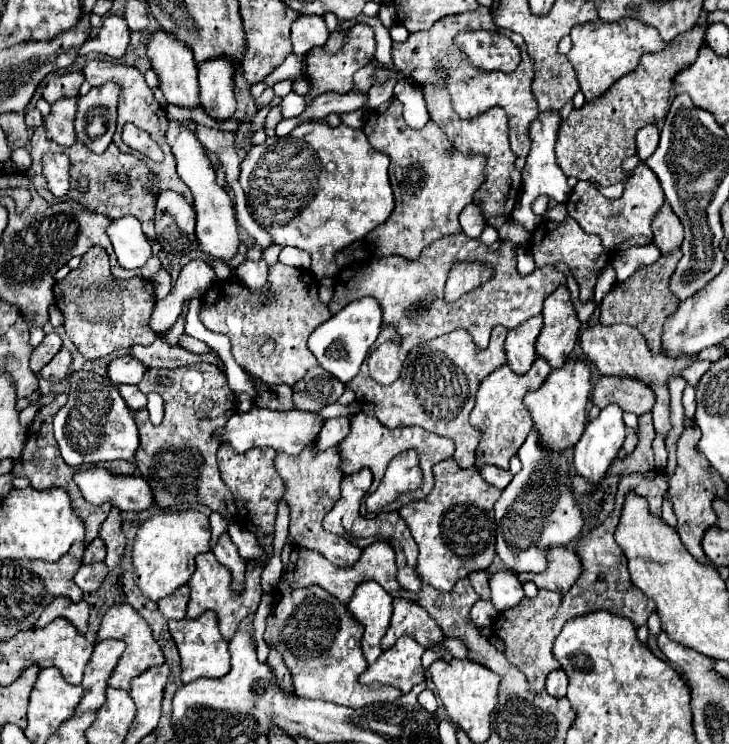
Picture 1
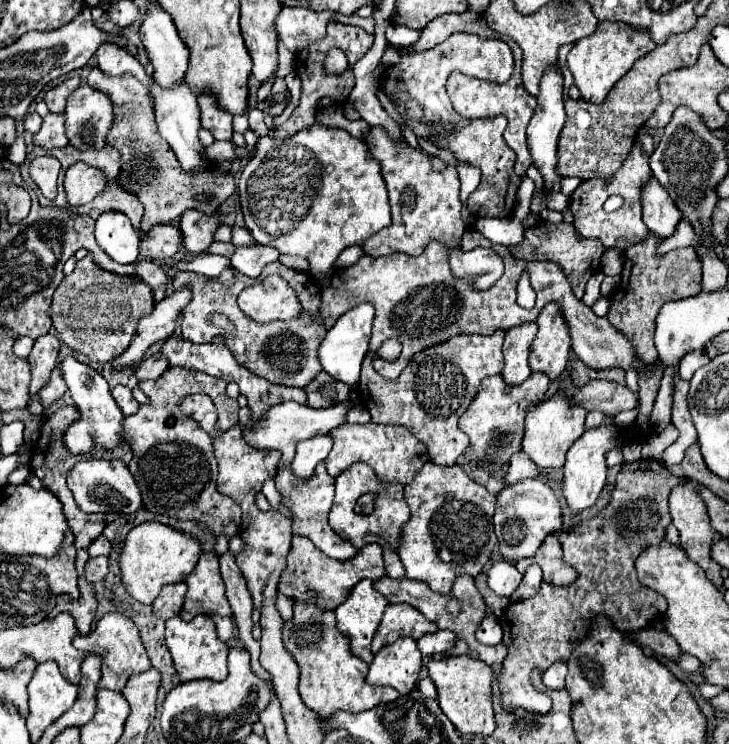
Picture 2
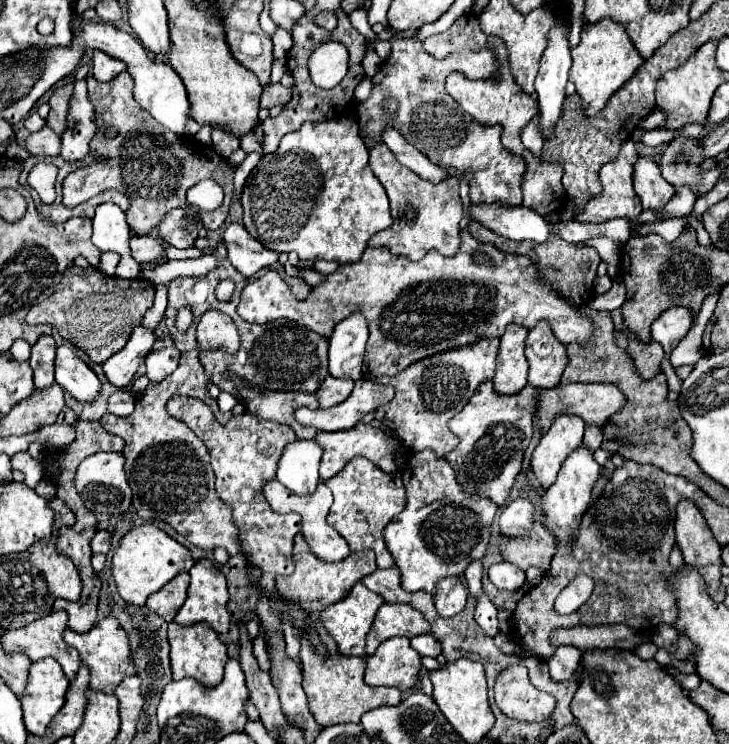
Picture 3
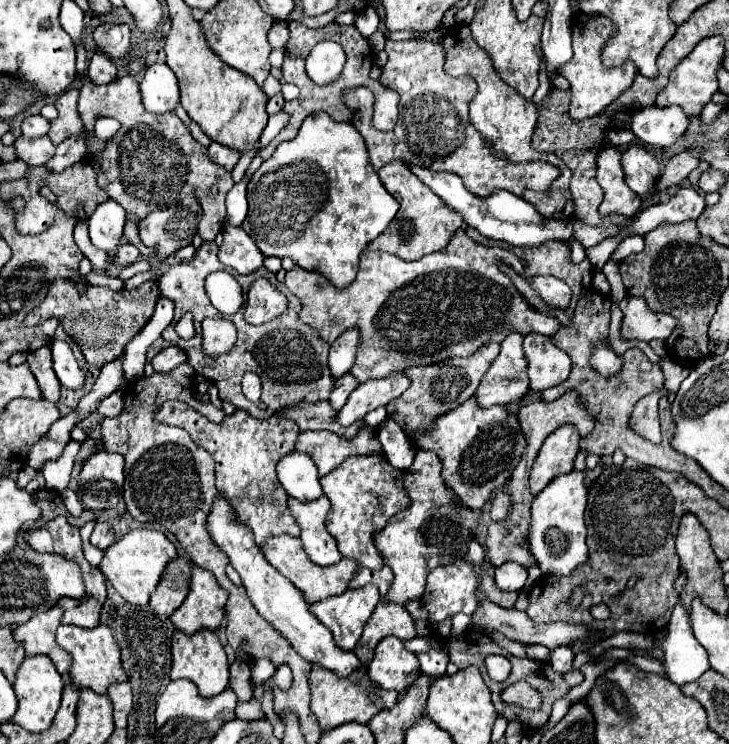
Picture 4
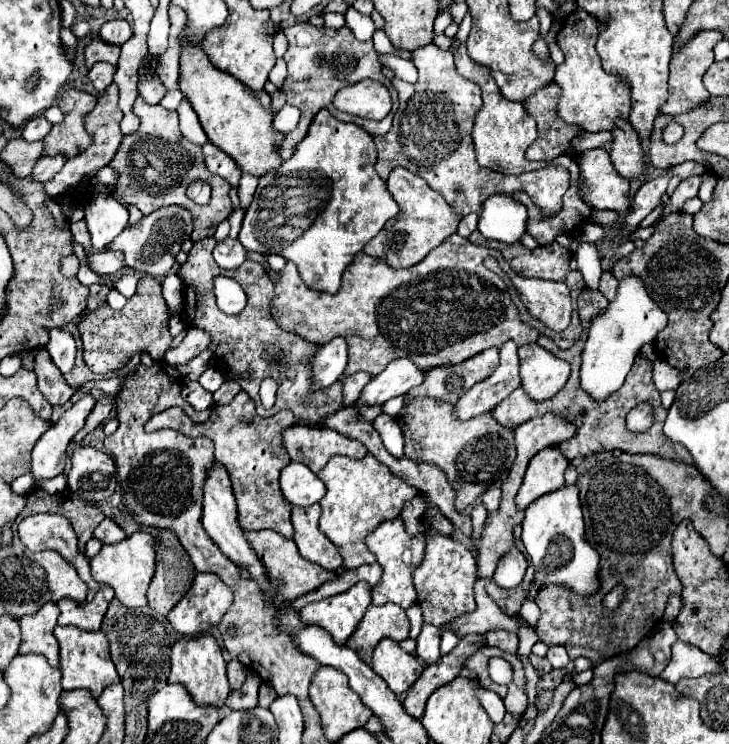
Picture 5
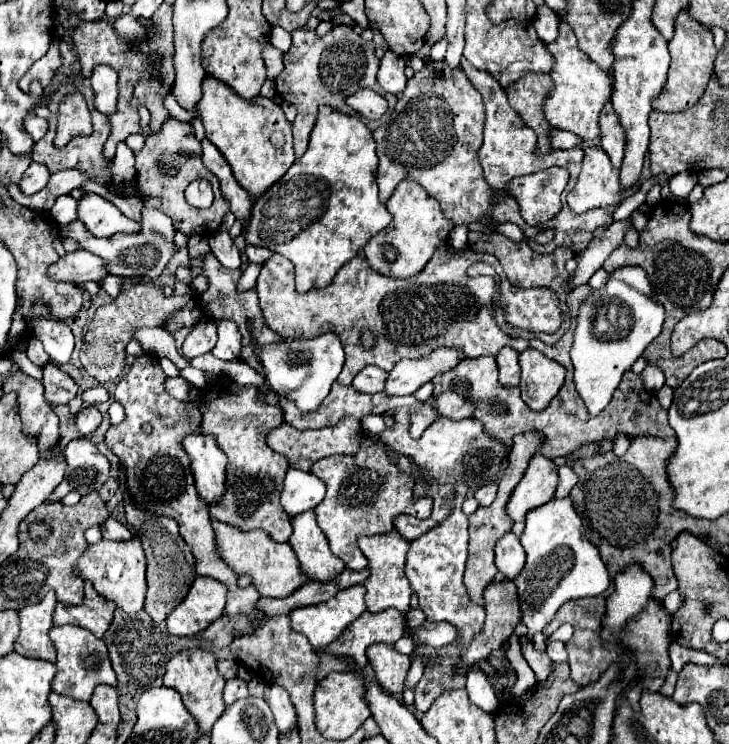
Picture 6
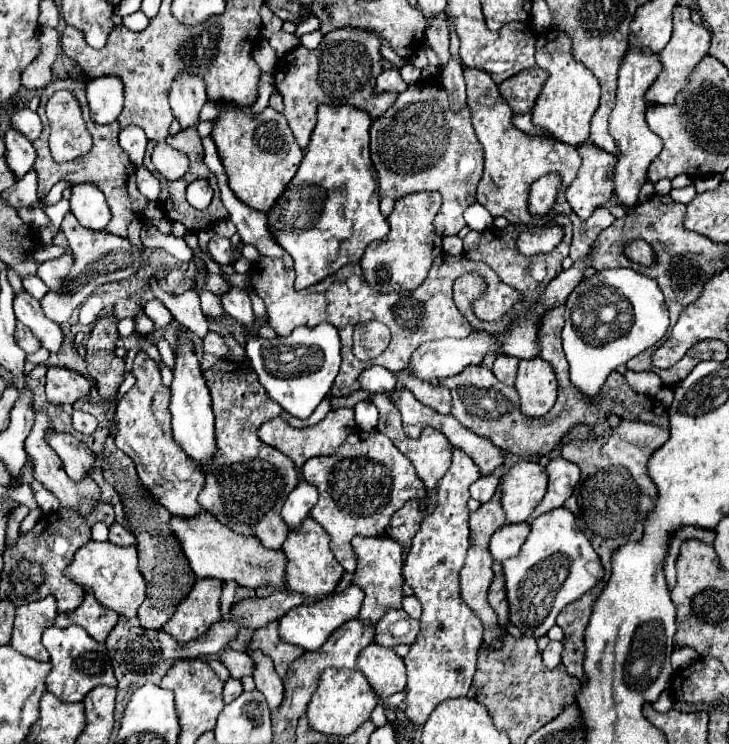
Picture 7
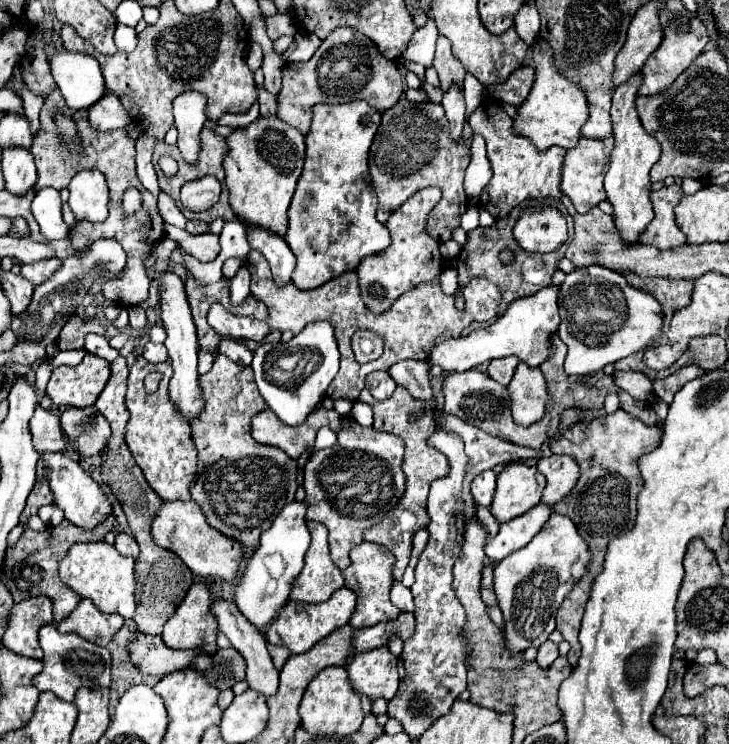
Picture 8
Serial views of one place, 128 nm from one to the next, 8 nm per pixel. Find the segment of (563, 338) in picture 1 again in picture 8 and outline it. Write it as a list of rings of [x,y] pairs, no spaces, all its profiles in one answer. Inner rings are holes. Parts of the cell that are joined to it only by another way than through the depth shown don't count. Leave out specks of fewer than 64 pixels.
[[[520,362],[508,390],[510,410],[516,424],[530,426],[542,420],[548,402],[548,386],[540,368],[530,368],[528,364]]]

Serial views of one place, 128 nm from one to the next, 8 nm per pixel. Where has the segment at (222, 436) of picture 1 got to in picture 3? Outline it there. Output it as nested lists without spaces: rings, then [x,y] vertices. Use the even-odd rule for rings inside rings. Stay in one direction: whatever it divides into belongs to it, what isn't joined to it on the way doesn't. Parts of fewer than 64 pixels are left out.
[[[358,380],[352,394],[336,404],[334,408],[296,408],[294,418],[302,426],[312,426],[316,430],[338,432],[356,426],[370,410],[376,410],[380,404],[392,398],[392,388],[378,386],[368,380]]]

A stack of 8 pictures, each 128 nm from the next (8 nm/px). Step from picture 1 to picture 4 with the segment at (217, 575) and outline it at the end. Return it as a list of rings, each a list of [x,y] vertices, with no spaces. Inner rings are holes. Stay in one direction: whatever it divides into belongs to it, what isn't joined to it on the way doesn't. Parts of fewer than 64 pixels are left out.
[[[192,566],[190,594],[170,620],[186,634],[194,634],[200,628],[216,630],[222,624],[226,600],[228,592],[216,582],[214,574],[200,566]]]

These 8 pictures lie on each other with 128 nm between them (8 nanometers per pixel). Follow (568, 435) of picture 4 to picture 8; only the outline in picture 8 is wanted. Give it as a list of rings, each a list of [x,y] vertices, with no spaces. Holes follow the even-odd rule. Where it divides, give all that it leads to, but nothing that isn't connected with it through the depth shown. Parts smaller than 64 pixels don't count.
[[[524,462],[506,464],[498,476],[498,486],[490,512],[502,522],[510,522],[526,514],[540,502],[542,490],[546,486],[544,476],[536,466],[526,466]]]

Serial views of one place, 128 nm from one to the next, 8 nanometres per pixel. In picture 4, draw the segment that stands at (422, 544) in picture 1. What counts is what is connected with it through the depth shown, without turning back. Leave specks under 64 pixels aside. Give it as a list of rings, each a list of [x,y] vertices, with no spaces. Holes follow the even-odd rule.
[[[418,450],[416,458],[414,458],[414,464],[408,470],[404,470],[404,490],[406,490],[406,494],[410,498],[410,506],[406,510],[400,510],[398,514],[394,514],[390,518],[390,522],[386,524],[386,528],[380,530],[378,536],[374,536],[374,544],[382,552],[384,562],[394,570],[394,582],[392,582],[390,592],[384,598],[384,602],[404,604],[408,600],[422,598],[428,570],[438,568],[438,566],[448,566],[454,560],[464,558],[466,552],[468,552],[468,544],[472,540],[476,540],[476,536],[478,536],[482,510],[472,510],[472,508],[460,506],[454,500],[456,498],[454,490],[444,482],[440,472],[442,472],[442,462],[436,456],[436,452],[432,452],[432,450]]]

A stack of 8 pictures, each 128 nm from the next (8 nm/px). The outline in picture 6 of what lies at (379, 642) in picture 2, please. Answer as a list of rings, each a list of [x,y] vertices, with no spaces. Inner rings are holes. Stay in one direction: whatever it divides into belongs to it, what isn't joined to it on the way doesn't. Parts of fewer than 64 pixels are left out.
[[[388,608],[388,610],[376,612],[376,614],[372,614],[372,612],[366,610],[358,620],[354,620],[354,622],[338,636],[338,640],[334,640],[328,648],[324,648],[324,650],[320,652],[320,676],[318,676],[318,680],[322,680],[328,672],[334,672],[334,670],[340,672],[340,670],[344,670],[344,660],[342,660],[342,656],[352,656],[354,662],[356,662],[356,666],[362,670],[362,668],[366,666],[366,650],[368,650],[368,646],[372,646],[372,644],[376,644],[376,642],[394,644],[394,640],[400,640],[400,638],[404,636],[404,630],[406,630],[406,614],[402,614],[400,610]]]

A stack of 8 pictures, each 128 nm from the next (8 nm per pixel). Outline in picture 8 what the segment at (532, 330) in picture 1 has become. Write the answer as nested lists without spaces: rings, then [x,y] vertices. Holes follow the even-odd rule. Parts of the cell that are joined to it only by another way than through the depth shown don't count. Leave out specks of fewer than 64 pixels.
[[[498,358],[498,360],[492,360],[488,366],[488,374],[494,380],[498,380],[502,386],[508,386],[512,376],[514,376],[516,364],[518,364],[518,358]],[[406,360],[400,364],[394,364],[390,368],[390,376],[398,386],[404,386],[416,400],[424,402],[436,402],[434,390],[428,382],[428,362],[416,362],[416,360]]]

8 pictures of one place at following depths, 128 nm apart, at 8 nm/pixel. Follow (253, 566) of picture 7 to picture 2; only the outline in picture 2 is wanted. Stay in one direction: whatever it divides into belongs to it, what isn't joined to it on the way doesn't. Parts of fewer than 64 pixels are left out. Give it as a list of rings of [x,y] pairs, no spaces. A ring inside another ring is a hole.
[[[294,535],[292,538],[291,549],[287,556],[287,565],[282,572],[282,578],[278,582],[278,590],[282,594],[286,594],[292,600],[306,600],[306,588],[308,590],[316,590],[320,594],[320,608],[328,608],[334,610],[338,608],[352,592],[352,588],[364,580],[380,580],[386,576],[386,568],[384,568],[384,560],[382,560],[382,550],[380,544],[368,544],[362,550],[358,550],[358,554],[352,560],[340,562],[340,560],[332,560],[328,558],[324,552],[320,552],[308,538]]]

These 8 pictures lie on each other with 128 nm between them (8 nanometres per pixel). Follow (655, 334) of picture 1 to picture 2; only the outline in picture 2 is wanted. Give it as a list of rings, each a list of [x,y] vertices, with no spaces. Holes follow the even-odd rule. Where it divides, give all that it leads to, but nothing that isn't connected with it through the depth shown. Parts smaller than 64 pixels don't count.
[[[648,236],[644,244],[636,244],[626,250],[626,262],[622,270],[622,282],[620,282],[620,294],[610,296],[610,310],[608,320],[612,326],[620,328],[620,332],[628,334],[632,344],[636,344],[636,352],[640,352],[640,358],[646,364],[654,364],[658,360],[656,346],[654,346],[654,328],[656,328],[656,316],[662,304],[670,300],[690,298],[696,296],[696,292],[702,290],[702,264],[698,262],[694,248],[678,248],[664,256],[656,256],[654,248],[658,246],[658,236]]]

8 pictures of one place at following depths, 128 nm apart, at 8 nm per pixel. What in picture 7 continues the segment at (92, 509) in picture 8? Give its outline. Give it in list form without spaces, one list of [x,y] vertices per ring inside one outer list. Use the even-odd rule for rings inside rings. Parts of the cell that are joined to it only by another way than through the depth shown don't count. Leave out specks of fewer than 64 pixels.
[[[34,410],[32,432],[28,434],[28,438],[26,438],[26,442],[24,442],[26,452],[28,452],[28,454],[32,456],[32,460],[34,460],[34,478],[36,478],[40,484],[44,484],[44,486],[60,500],[62,506],[66,506],[66,508],[76,508],[80,514],[88,514],[88,512],[92,510],[92,506],[98,502],[98,498],[100,498],[100,488],[98,488],[98,484],[96,484],[92,478],[74,482],[74,480],[70,480],[70,478],[66,476],[64,464],[62,464],[60,456],[58,456],[58,454],[52,450],[52,446],[46,442],[46,432],[48,432],[48,428],[52,428],[50,416],[48,416],[46,412]]]

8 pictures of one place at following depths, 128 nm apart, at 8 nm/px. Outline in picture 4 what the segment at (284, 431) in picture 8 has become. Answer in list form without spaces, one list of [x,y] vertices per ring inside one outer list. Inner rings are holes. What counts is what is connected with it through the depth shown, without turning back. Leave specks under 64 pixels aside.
[[[362,426],[354,438],[344,438],[334,432],[302,432],[296,450],[308,452],[318,466],[318,474],[326,476],[336,470],[348,456],[376,454],[372,450],[374,438],[376,430],[370,426]]]

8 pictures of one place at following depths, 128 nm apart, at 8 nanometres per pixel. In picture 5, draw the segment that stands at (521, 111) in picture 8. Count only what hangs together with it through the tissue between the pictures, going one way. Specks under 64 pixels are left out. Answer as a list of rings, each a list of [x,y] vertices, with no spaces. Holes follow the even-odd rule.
[[[574,10],[564,20],[564,32],[560,32],[560,50],[564,52],[564,64],[556,66],[554,82],[562,88],[562,98],[558,104],[558,116],[568,124],[580,124],[588,132],[612,130],[616,120],[628,120],[630,114],[630,86],[620,76],[604,72],[600,56],[596,54],[596,40],[600,34],[600,22],[596,16]]]

